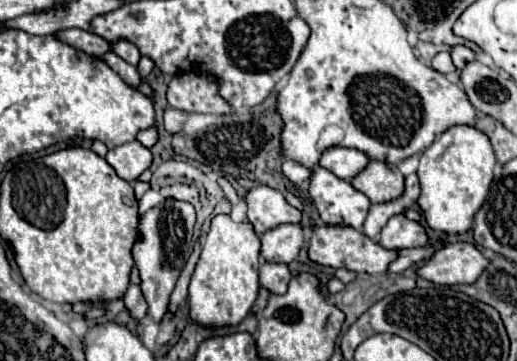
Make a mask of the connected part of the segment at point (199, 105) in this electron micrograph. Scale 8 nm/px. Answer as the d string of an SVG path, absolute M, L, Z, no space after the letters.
M195 72L173 76L169 104L191 114L229 114L229 104L219 96L215 78Z

